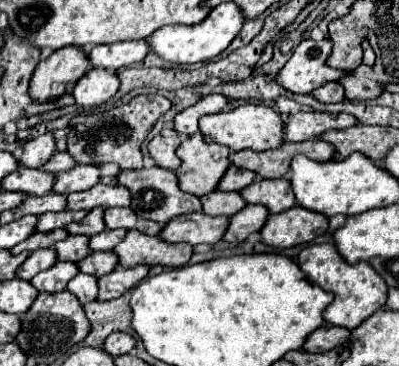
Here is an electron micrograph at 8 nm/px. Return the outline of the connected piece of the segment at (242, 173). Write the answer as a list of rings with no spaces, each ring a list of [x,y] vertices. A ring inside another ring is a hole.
[[[232,165],[228,167],[226,175],[222,177],[218,189],[222,191],[242,191],[244,187],[248,187],[254,181],[254,173],[250,173],[248,169],[234,169]]]

